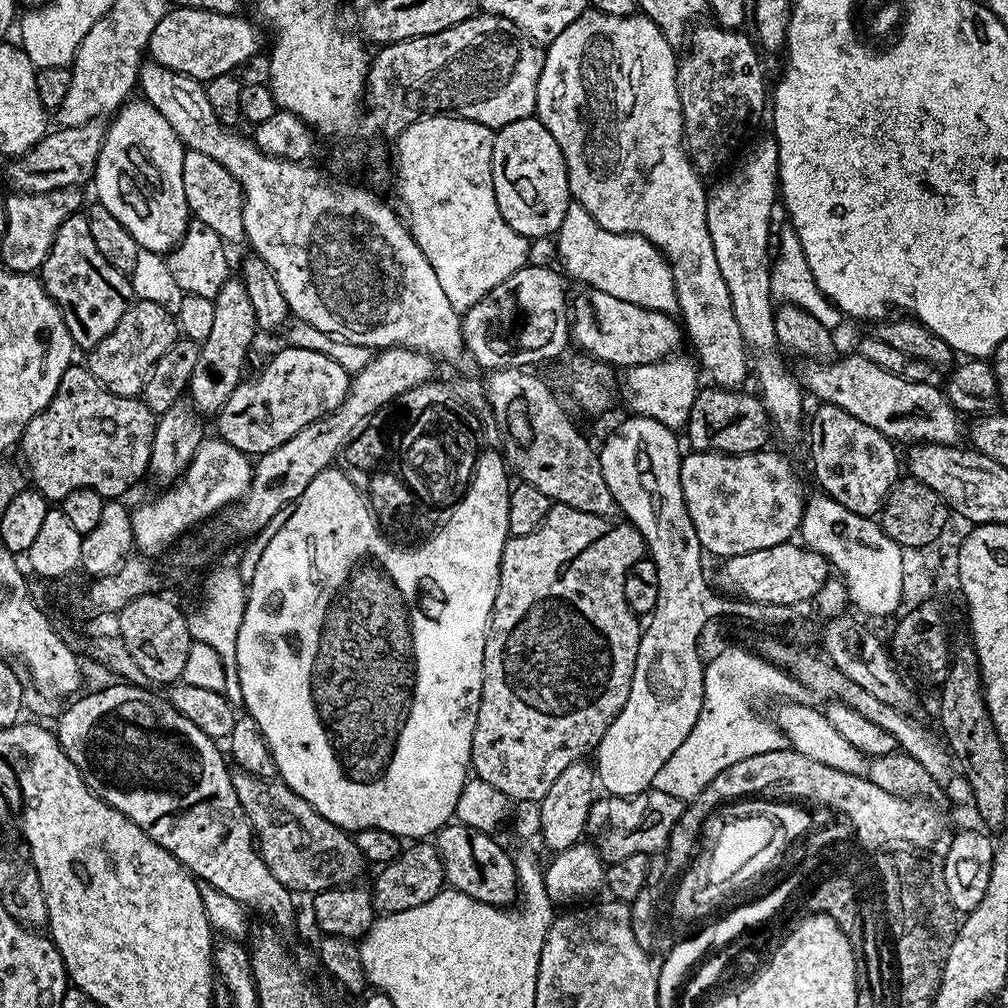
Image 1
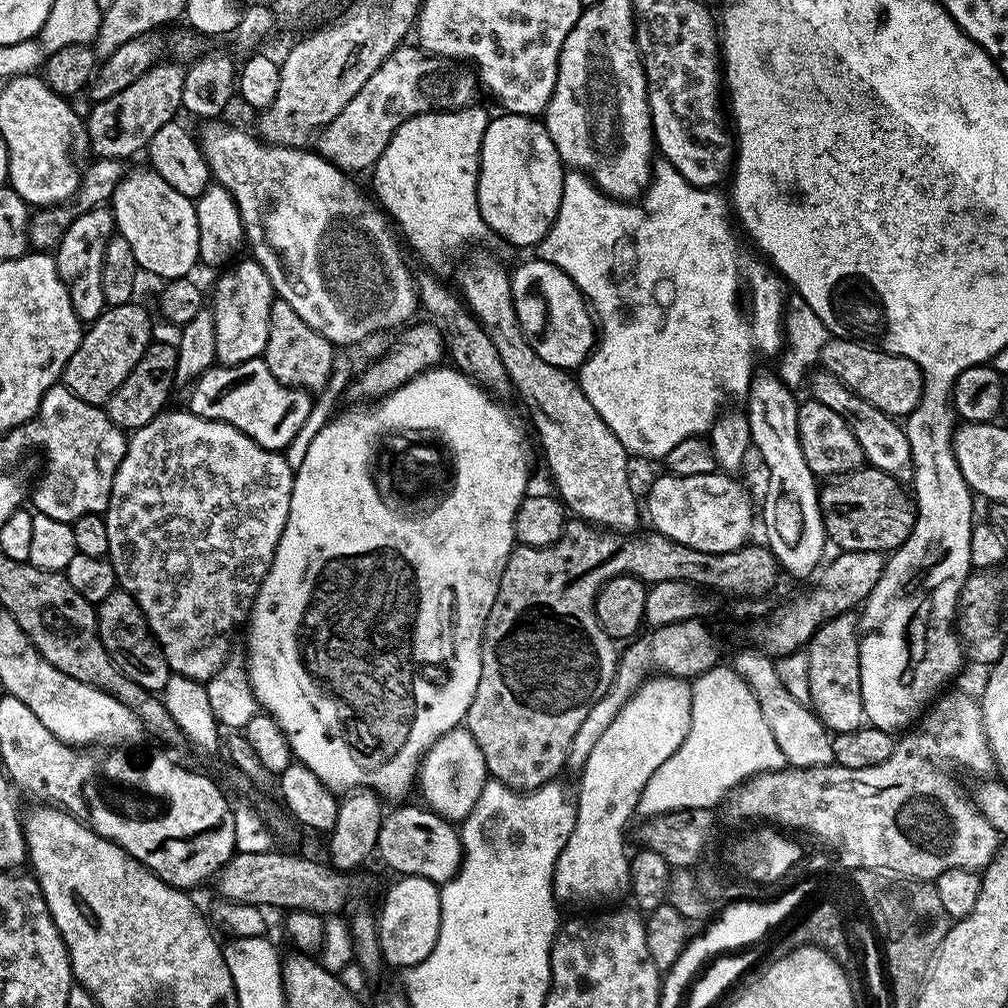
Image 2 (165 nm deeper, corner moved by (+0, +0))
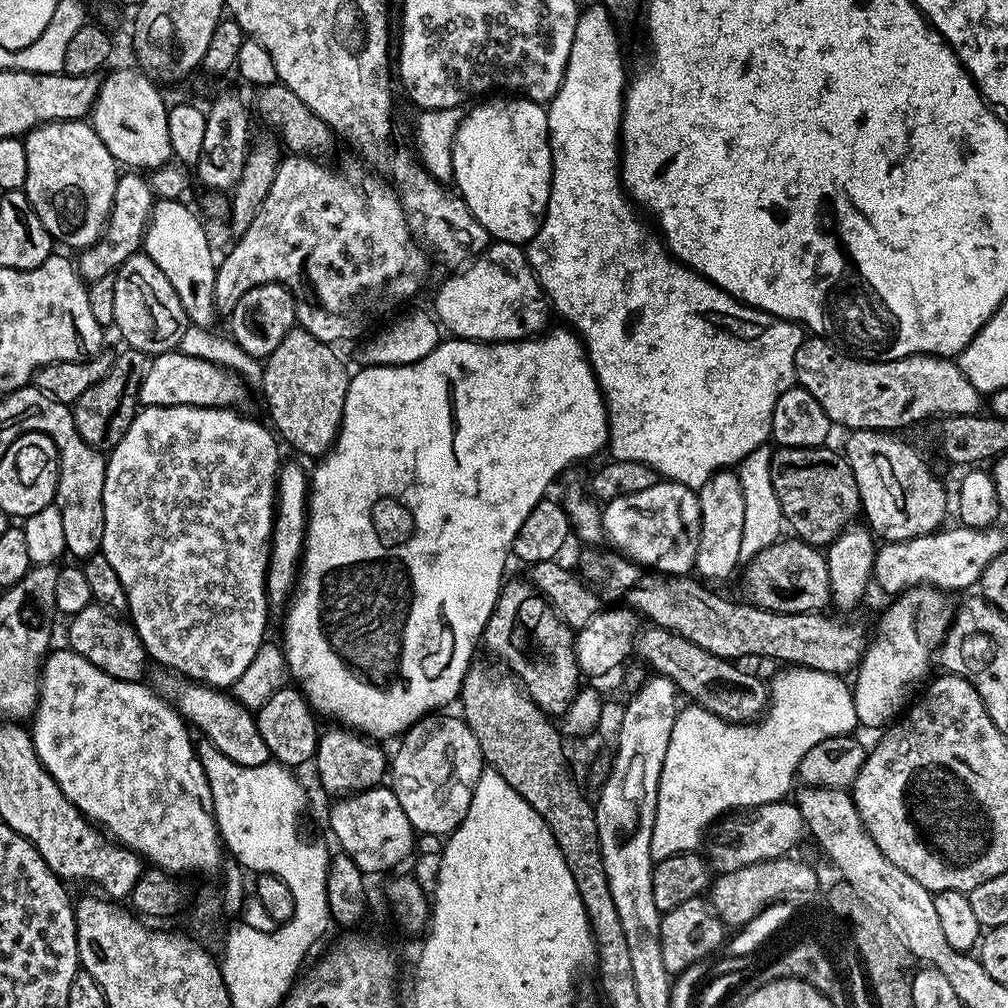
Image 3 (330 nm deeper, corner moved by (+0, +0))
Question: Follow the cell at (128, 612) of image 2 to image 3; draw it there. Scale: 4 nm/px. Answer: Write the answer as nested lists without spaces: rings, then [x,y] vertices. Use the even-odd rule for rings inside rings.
[[[93,602],[87,604],[82,610],[78,610],[78,614],[71,616],[67,623],[67,647],[77,656],[86,658],[86,662],[98,666],[98,670],[119,680],[140,682],[145,679],[150,657],[144,648],[144,643],[138,638],[136,629],[127,619],[121,618],[117,613]]]

